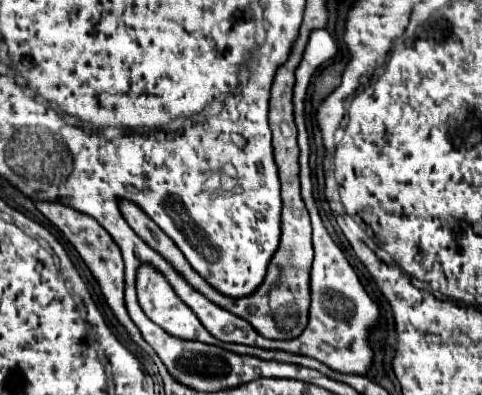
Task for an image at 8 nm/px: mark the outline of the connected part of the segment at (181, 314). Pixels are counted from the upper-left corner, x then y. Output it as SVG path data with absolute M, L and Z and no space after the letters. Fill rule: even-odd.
M142 265L138 269L138 281L136 281L136 289L138 289L138 301L142 311L146 313L146 317L150 321L154 321L158 327L162 327L168 335L184 339L184 341L202 341L202 343L210 343L210 345L218 345L224 347L232 353L238 355L250 355L250 347L246 345L232 345L232 343L218 343L218 339L214 339L204 327L202 323L198 323L198 317L174 295L172 287L166 283L166 279L162 279L162 275L158 275L158 271L154 271L154 267L150 265Z

